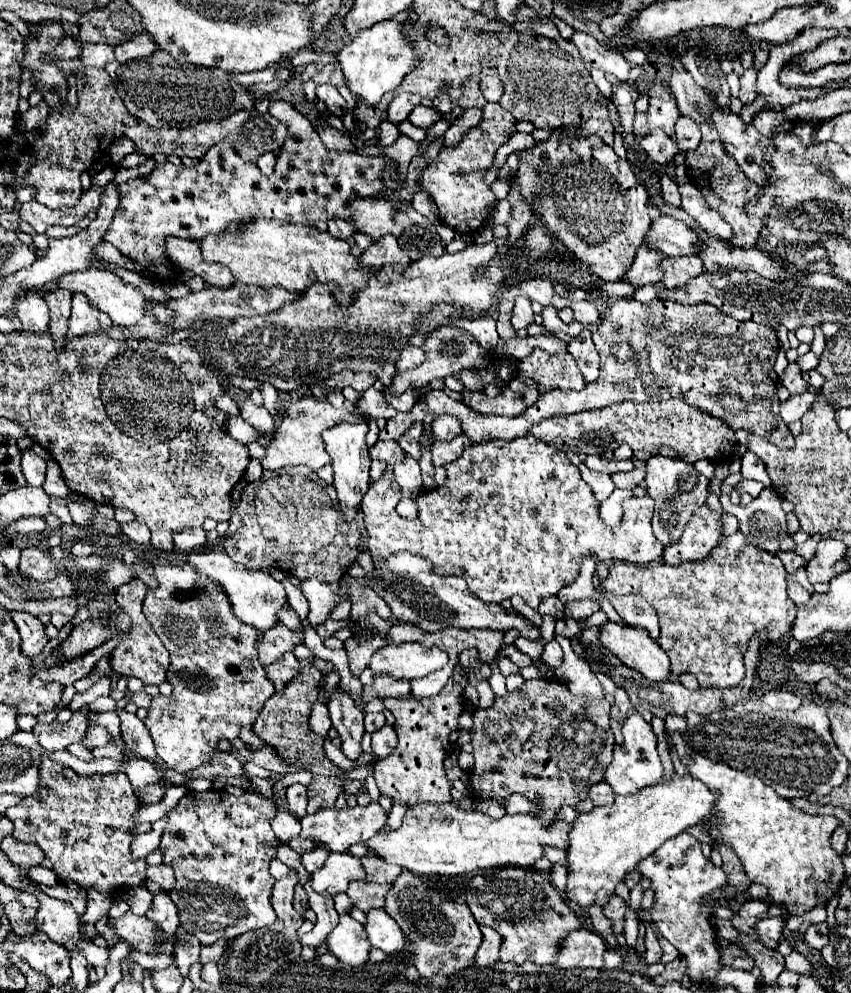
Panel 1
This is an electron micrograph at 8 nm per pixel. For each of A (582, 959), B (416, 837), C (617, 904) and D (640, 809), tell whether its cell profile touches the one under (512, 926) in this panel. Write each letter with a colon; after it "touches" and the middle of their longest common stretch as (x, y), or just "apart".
A: touches (563, 940)
B: touches (502, 867)
C: apart
D: touches (566, 899)

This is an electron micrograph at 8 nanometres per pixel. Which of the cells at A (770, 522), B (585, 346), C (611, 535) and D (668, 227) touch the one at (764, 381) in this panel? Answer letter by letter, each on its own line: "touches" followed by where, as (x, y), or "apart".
A: apart
B: touches (599, 359)
C: touches (502, 438)
D: apart

